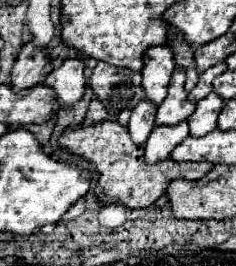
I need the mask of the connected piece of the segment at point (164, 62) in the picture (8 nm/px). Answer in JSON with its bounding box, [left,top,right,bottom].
[142,45,174,103]

